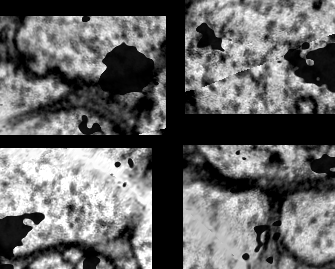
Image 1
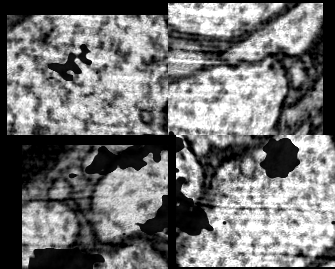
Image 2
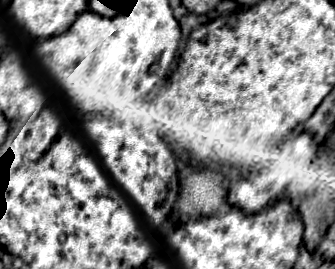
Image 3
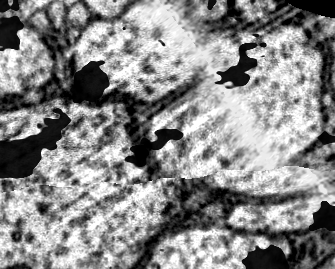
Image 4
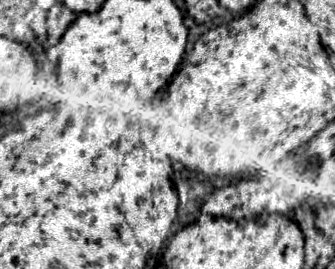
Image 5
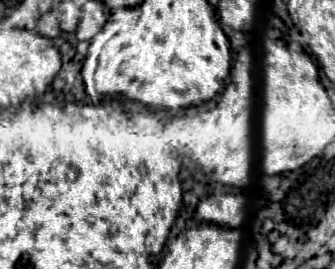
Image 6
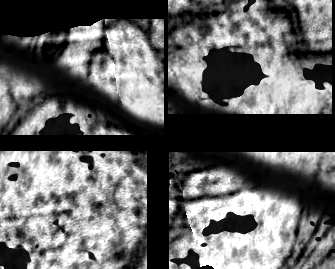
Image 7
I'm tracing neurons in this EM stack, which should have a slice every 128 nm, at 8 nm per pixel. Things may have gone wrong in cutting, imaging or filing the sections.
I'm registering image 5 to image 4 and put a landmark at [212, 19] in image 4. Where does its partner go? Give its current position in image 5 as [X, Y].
[208, 16]

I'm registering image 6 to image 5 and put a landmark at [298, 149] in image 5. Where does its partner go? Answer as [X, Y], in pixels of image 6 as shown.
[302, 166]

